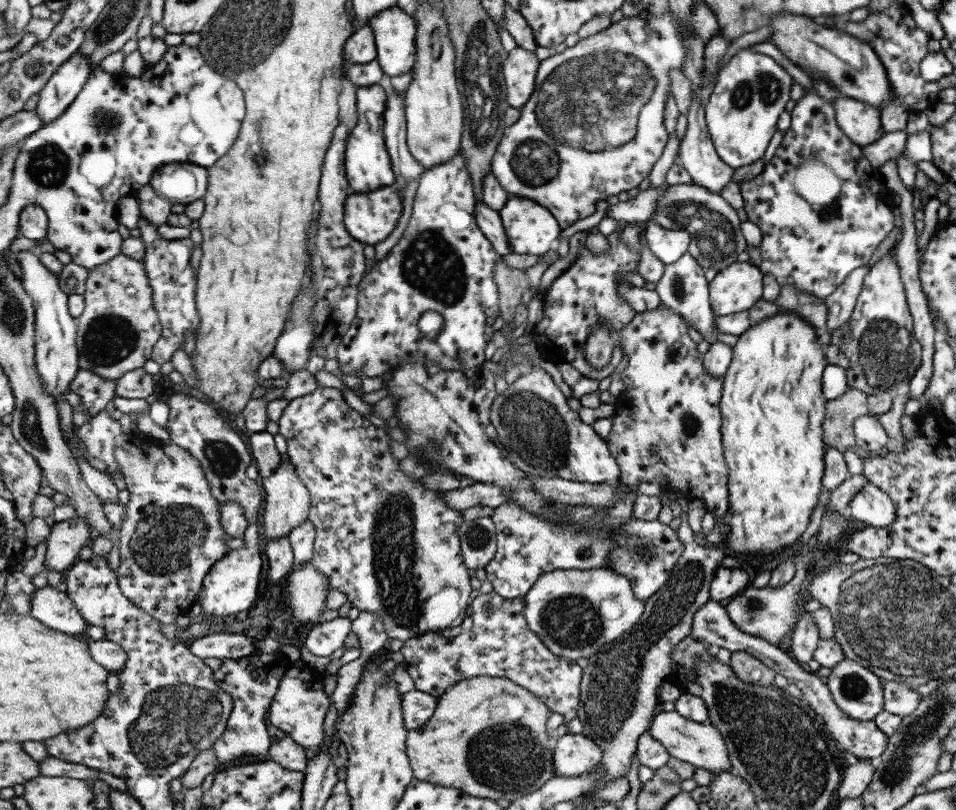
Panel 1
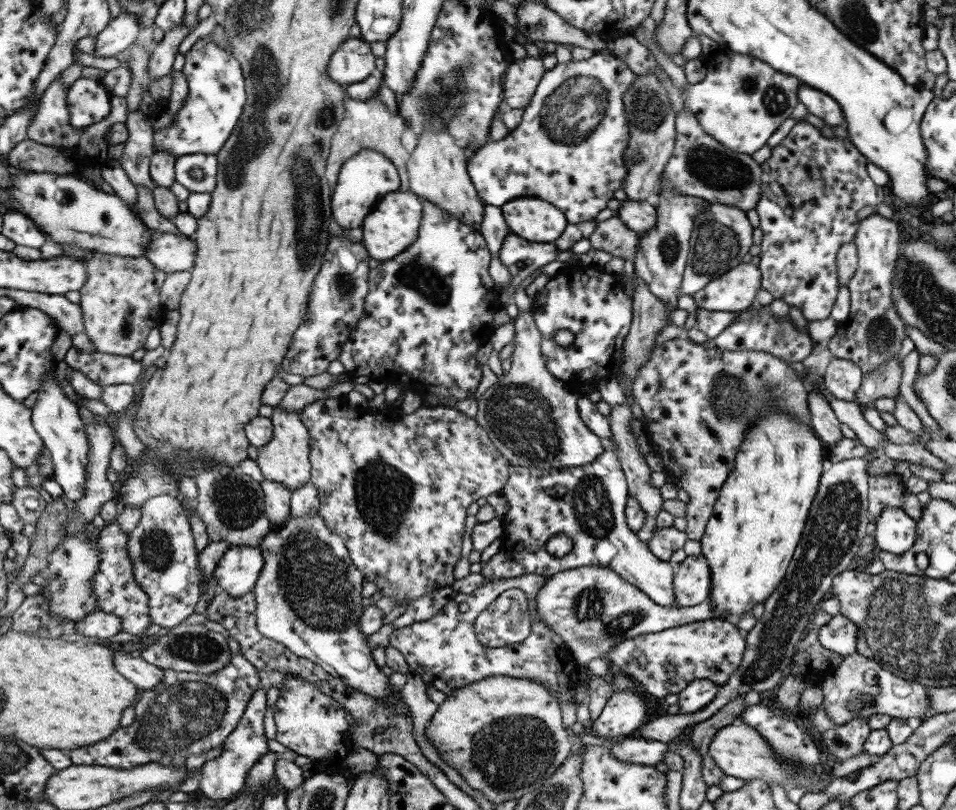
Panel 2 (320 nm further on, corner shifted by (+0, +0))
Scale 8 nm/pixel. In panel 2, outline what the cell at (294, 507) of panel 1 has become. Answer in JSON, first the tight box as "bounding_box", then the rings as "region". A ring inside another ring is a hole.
{"bounding_box":[257,405,312,492],"region":[[[277,405],[273,408],[271,419],[274,424],[274,437],[269,444],[257,450],[257,465],[265,479],[283,483],[291,492],[301,490],[301,486],[307,486],[312,480],[312,434],[302,417],[302,410],[288,411]]]}

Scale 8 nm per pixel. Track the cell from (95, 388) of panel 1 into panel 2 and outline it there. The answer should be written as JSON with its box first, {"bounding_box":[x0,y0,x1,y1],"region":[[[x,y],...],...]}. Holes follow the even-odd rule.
{"bounding_box":[64,345,144,386],"region":[[[74,345],[67,351],[64,361],[101,386],[135,384],[144,373],[144,360],[97,351],[85,353]]]}

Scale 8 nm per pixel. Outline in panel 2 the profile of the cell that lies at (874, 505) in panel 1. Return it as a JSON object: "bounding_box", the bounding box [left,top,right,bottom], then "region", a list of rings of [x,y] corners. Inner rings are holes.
{"bounding_box":[872,506,916,554],"region":[[[884,506],[876,518],[872,537],[877,550],[903,554],[915,542],[916,522],[900,508]]]}

